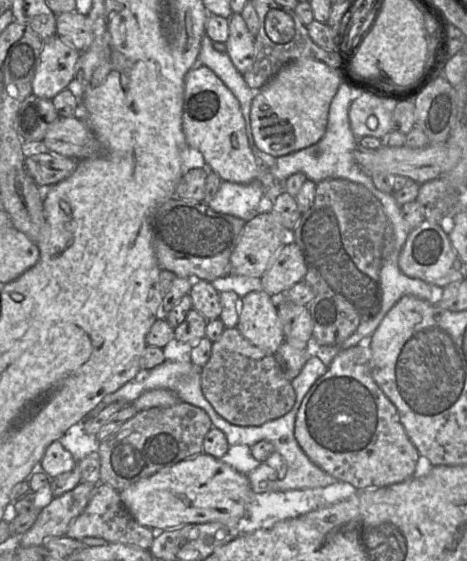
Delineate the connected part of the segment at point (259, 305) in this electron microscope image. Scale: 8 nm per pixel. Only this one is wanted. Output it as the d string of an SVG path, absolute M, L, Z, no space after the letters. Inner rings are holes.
M253 291L240 300L236 328L257 348L275 355L285 341L276 298L265 291Z

